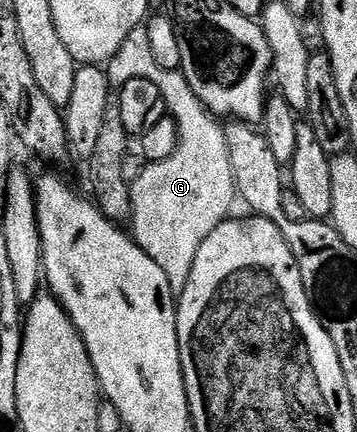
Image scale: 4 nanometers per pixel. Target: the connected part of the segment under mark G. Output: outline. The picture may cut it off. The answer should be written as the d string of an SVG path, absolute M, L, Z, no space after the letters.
M146 26L135 28L125 38L121 50L105 65L112 89L123 88L126 82L145 78L161 90L169 101L169 115L179 131L177 150L164 160L150 161L131 185L130 231L136 244L165 270L169 286L177 294L185 290L197 250L201 242L217 230L232 215L231 207L237 204L233 182L233 170L229 166L229 149L225 146L223 124L208 112L207 107L193 94L193 86L184 78L182 71L165 70L153 58L149 46L149 30Z

